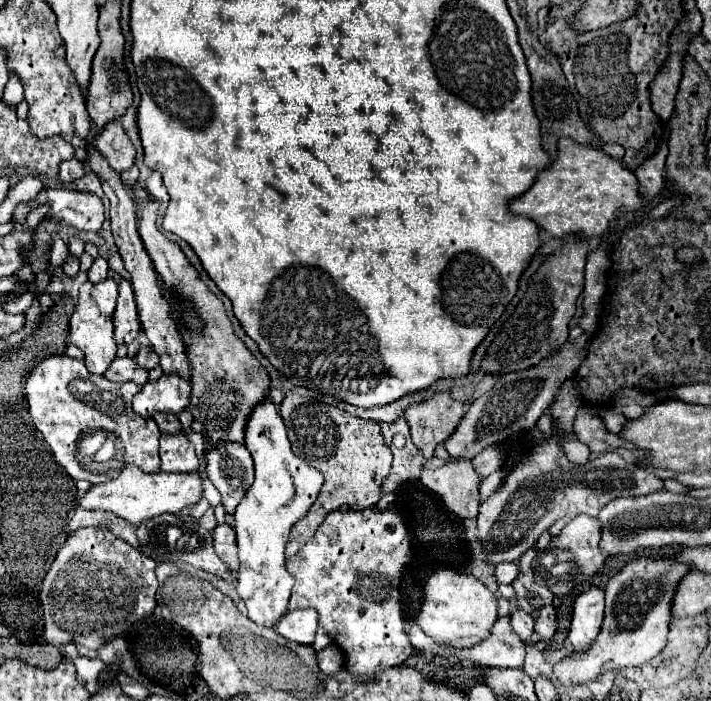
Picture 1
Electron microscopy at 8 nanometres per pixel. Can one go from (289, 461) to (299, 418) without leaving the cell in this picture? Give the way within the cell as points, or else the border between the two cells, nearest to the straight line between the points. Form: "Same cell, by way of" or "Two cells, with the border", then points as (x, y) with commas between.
Two cells, with the border (278, 407), (279, 414), (283, 417), (287, 427), (288, 437), (295, 454), (300, 456), (307, 464), (321, 471), (324, 481)

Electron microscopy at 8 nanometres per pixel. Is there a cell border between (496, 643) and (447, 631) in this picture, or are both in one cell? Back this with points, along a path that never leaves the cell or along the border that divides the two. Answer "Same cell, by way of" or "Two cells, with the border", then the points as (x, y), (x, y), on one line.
Two cells, with the border (412, 622), (440, 645), (470, 648), (490, 636), (498, 618)

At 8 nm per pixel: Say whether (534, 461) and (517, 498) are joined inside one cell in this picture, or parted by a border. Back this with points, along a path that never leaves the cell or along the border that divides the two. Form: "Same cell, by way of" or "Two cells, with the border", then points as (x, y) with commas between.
Same cell, by way of (529, 480)

